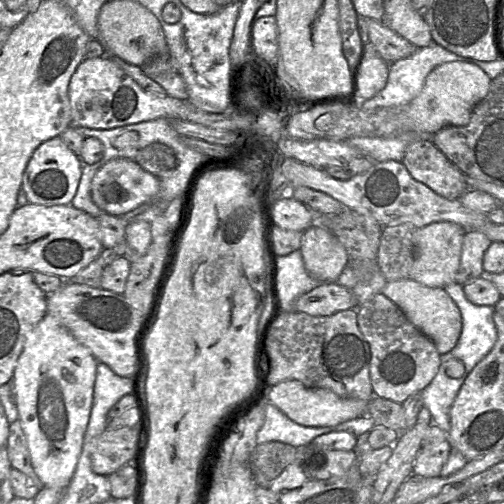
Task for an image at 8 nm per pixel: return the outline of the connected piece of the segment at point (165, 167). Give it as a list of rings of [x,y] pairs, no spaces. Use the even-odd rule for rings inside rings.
[[[152,143],[139,150],[135,161],[157,178],[165,177],[166,173],[172,173],[178,164],[174,149],[162,143]]]

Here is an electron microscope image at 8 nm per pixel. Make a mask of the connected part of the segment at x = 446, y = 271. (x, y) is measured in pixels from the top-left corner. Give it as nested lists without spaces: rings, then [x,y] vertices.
[[[447,221],[417,228],[413,233],[414,259],[410,278],[428,287],[443,288],[448,284],[456,283],[465,233],[462,226]]]

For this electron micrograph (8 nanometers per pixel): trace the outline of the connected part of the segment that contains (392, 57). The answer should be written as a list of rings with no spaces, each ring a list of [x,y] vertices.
[[[365,18],[368,42],[389,64],[411,56],[417,48],[381,21]]]

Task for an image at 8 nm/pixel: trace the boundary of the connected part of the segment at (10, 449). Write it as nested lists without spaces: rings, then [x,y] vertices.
[[[19,419],[10,423],[5,447],[12,468],[17,469],[32,479],[40,491],[44,485],[34,470],[27,438]]]

